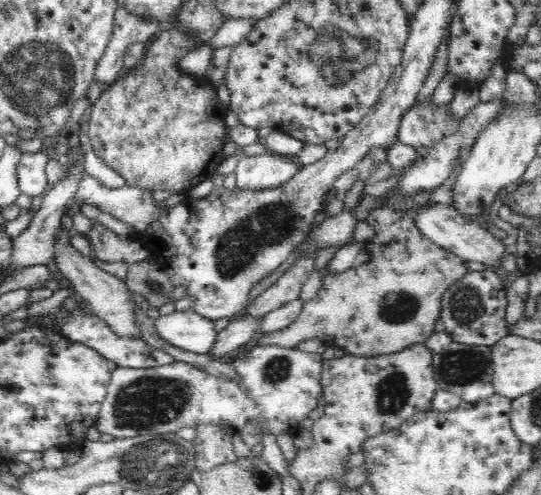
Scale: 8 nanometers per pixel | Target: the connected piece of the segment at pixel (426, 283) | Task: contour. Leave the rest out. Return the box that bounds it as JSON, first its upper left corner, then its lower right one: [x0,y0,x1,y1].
[257,206,469,357]

